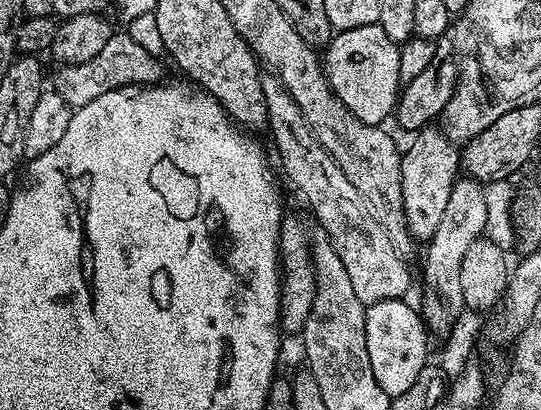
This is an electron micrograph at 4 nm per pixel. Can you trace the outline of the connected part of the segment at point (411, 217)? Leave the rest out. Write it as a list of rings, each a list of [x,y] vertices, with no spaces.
[[[444,128],[419,129],[414,137],[417,138],[409,146],[404,146],[401,155],[405,227],[410,238],[418,237],[421,243],[428,243],[443,219],[451,187],[457,182],[461,169],[461,155],[458,146],[445,134]]]

